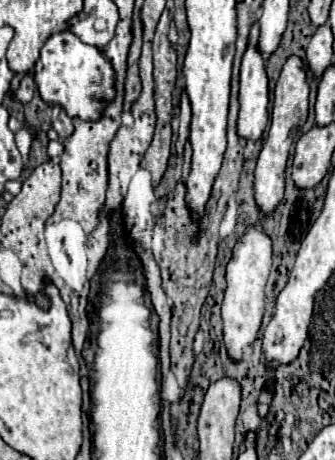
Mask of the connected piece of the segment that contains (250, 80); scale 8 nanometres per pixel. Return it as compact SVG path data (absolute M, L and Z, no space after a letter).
M257 44L247 46L241 60L241 88L239 88L239 124L237 132L245 140L259 140L269 114L269 90L265 74L265 58Z

